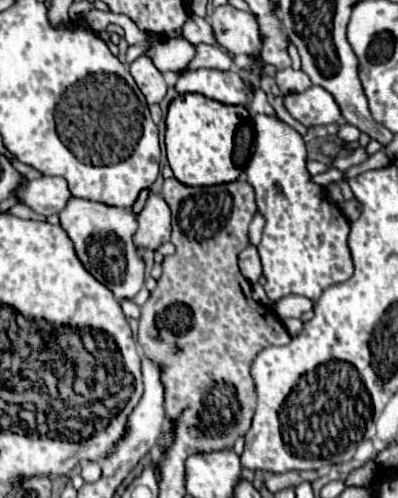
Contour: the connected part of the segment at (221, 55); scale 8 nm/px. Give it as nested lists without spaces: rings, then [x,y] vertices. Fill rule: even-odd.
[[[199,43],[199,45],[197,45],[197,55],[195,55],[195,59],[189,63],[189,69],[199,69],[199,67],[229,71],[229,69],[233,69],[233,59],[231,59],[231,55],[229,55],[225,49],[221,49],[221,47]]]

